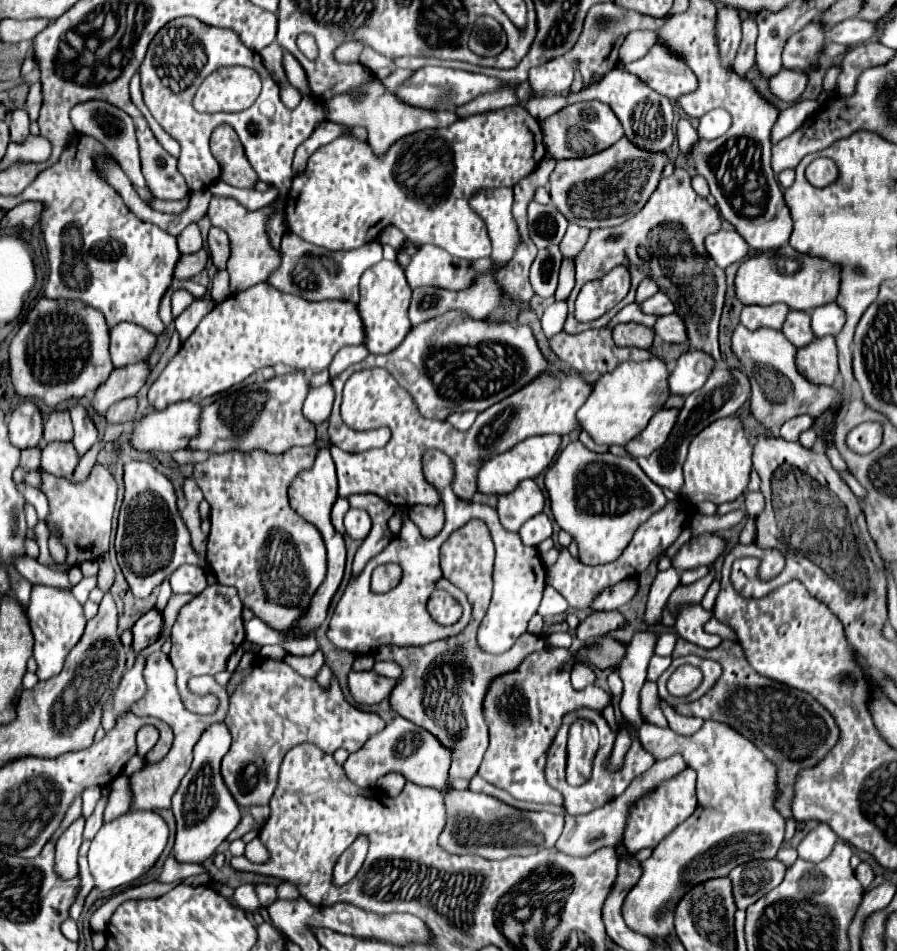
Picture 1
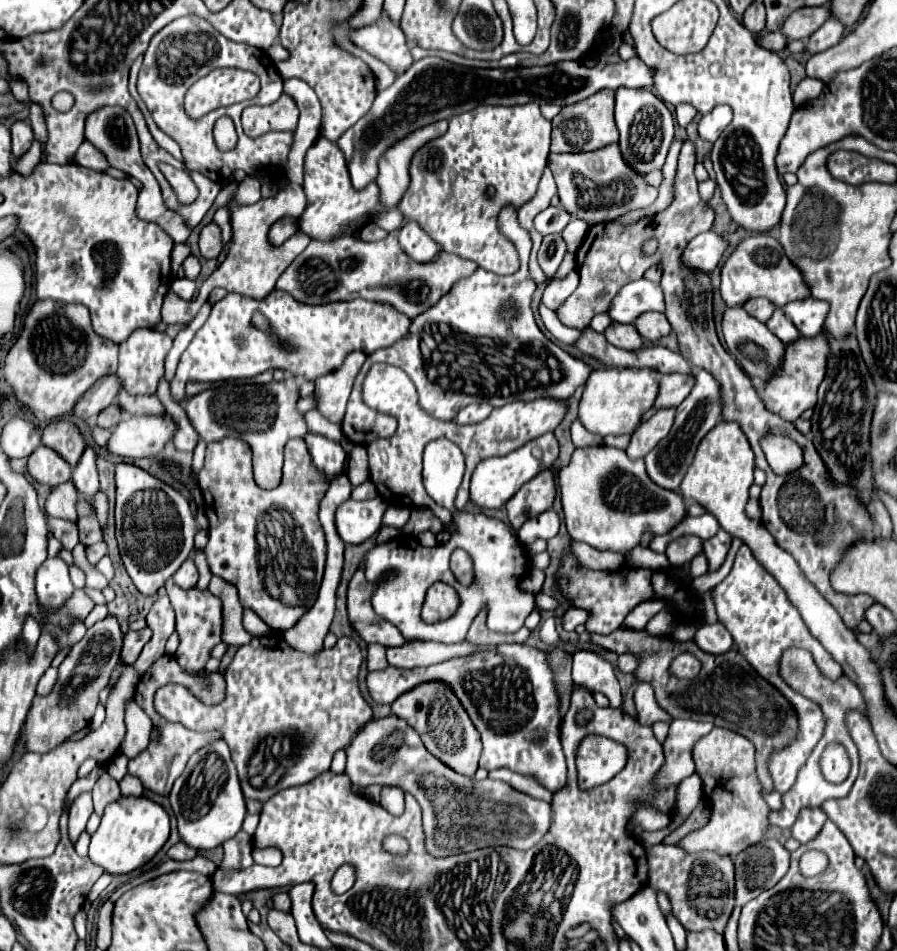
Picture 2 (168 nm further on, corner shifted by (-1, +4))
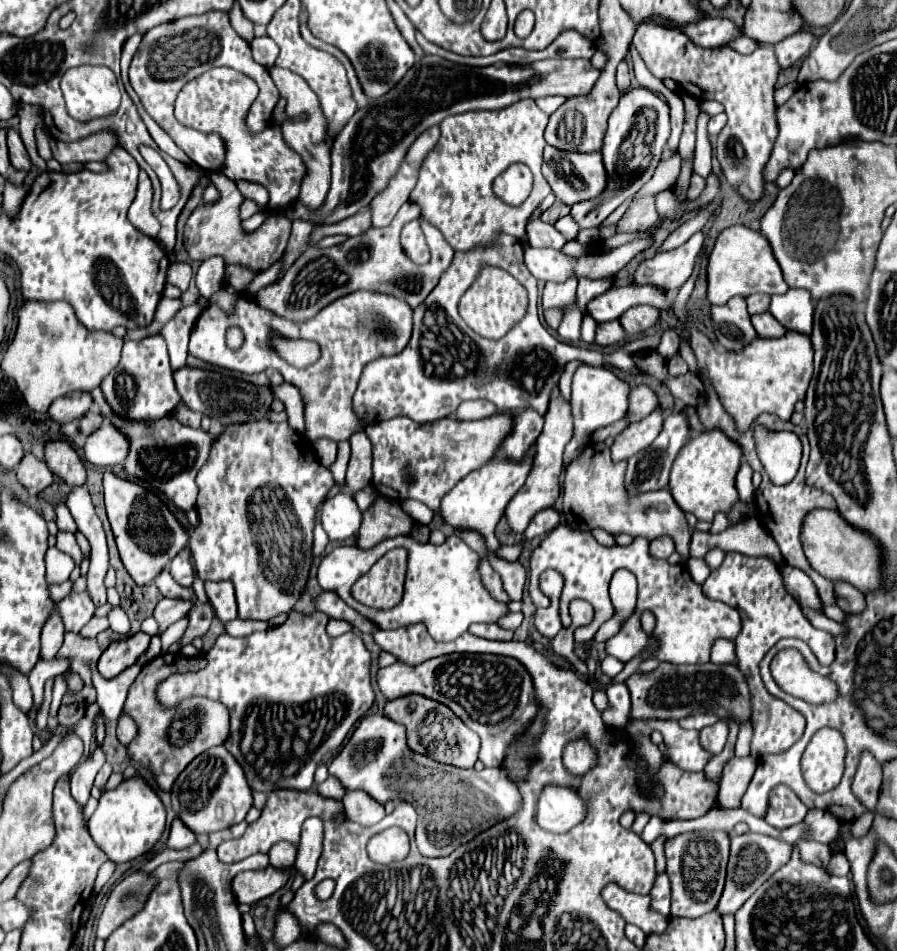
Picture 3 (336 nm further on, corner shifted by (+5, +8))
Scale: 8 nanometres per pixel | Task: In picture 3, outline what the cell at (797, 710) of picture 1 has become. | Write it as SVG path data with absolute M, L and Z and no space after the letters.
M663 662L651 672L635 672L625 680L625 686L631 692L631 716L633 718L671 718L681 720L699 712L715 712L719 720L733 718L737 724L751 722L751 690L745 674L737 664L695 664L695 666L677 666Z

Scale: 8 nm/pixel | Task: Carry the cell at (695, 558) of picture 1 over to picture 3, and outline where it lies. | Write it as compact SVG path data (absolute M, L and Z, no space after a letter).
M661 536L657 540L651 540L649 550L651 550L651 556L655 558L669 558L675 552L675 544L669 536Z

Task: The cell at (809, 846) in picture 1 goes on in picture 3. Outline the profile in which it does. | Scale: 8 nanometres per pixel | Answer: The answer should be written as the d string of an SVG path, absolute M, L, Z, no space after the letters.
M777 786L771 792L765 822L779 828L779 830L785 830L793 824L799 824L807 812L809 812L809 808L795 796L795 792L791 788Z

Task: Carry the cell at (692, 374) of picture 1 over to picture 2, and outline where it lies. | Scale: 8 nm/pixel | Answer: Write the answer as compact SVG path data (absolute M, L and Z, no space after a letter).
M667 374L659 376L659 392L655 398L653 408L677 408L683 398L691 392L695 380L693 376L683 376L683 374Z

